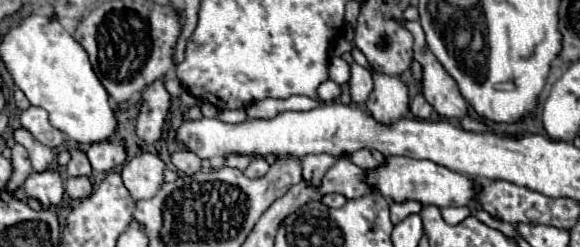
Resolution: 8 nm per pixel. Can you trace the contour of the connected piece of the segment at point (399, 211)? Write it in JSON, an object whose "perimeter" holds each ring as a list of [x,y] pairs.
{"perimeter":[[[393,202],[391,204],[391,222],[399,224],[403,218],[407,218],[411,214],[421,214],[421,210],[423,210],[421,202],[403,202],[403,204]]]}

